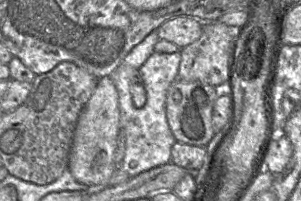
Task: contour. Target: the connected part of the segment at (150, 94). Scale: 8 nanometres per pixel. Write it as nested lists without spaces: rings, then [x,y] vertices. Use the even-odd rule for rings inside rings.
[[[153,30],[109,75],[118,92],[119,127],[120,131],[124,131],[126,139],[124,158],[118,168],[125,171],[131,178],[171,162],[171,149],[176,142],[166,117],[166,97],[170,85],[178,78],[181,53],[180,51],[175,53],[154,52],[154,46],[158,40],[157,31]],[[136,72],[140,73],[146,90],[147,99],[142,108],[134,106],[130,93],[130,80]]]

